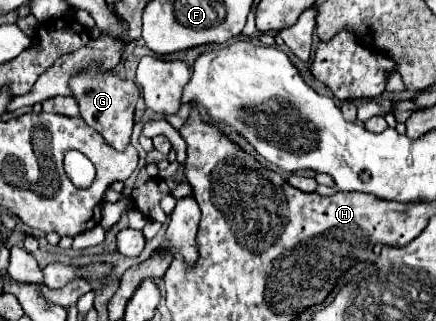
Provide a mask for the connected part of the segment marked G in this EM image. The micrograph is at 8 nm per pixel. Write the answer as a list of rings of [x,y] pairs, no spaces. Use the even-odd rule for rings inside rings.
[[[95,68],[83,70],[69,82],[73,96],[79,102],[81,118],[93,126],[113,148],[125,150],[125,146],[131,140],[131,128],[133,128],[133,112],[139,98],[139,88],[131,80],[123,80],[111,72],[97,72]]]

